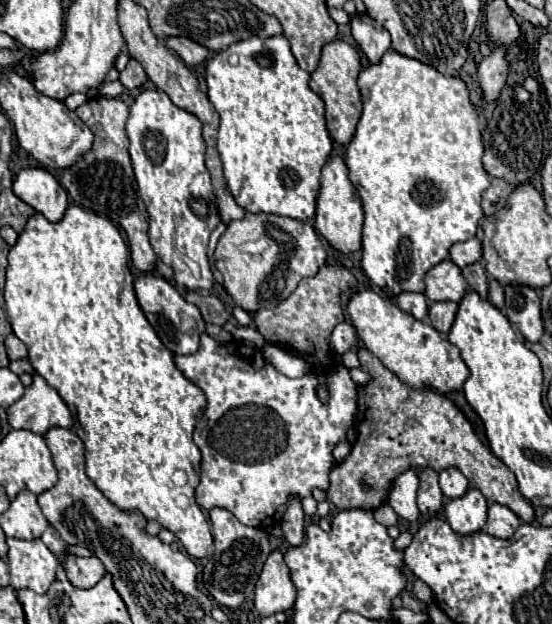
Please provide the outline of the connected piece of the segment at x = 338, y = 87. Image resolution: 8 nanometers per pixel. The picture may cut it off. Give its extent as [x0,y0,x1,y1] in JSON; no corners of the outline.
[310,41,362,145]

